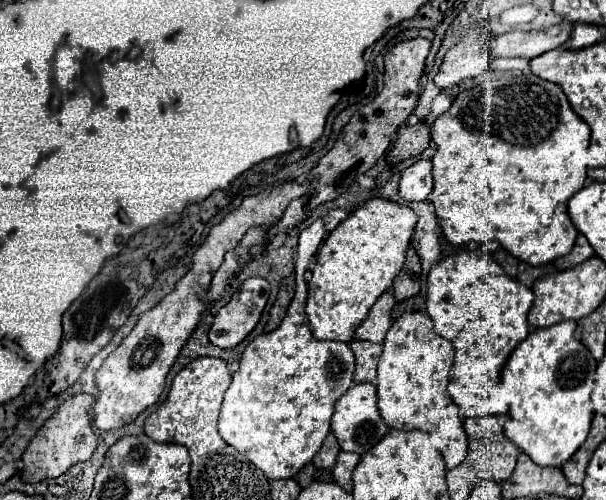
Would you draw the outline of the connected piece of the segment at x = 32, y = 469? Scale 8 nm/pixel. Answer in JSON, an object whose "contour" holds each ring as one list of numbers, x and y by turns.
{"contour":[[76,394,68,398,66,402,62,402,58,410,54,412,54,416,44,422,44,426,30,440,22,456,22,462,24,462,22,480,24,482,40,482,44,478,56,478,64,474,72,464,90,460,98,444,96,434,92,432,90,422,88,422,88,408,92,400,94,400,92,394]]}

